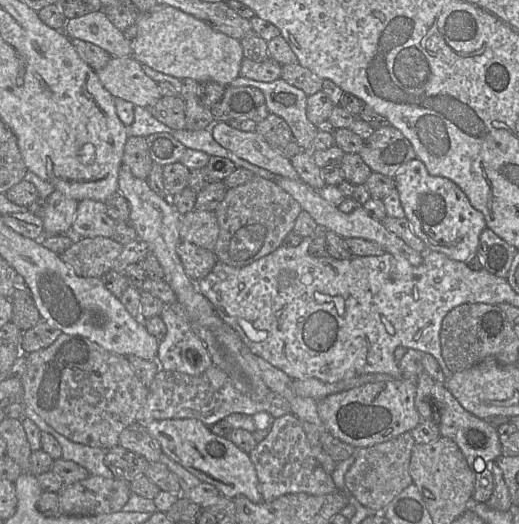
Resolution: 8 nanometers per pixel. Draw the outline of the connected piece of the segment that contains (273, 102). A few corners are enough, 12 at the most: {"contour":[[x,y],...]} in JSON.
{"contour":[[238,76],[229,84],[259,89],[267,109],[286,121],[303,151],[318,127],[306,114],[307,95],[282,78]]}

